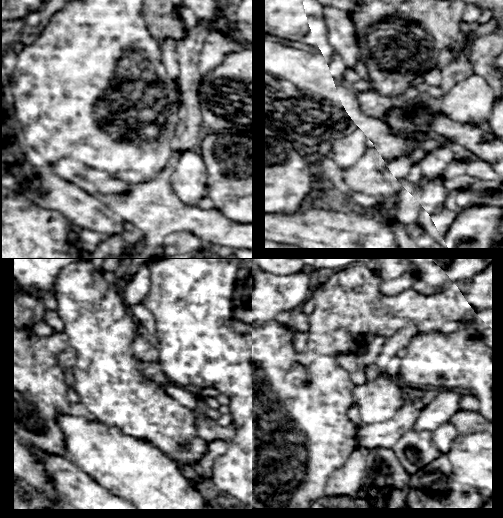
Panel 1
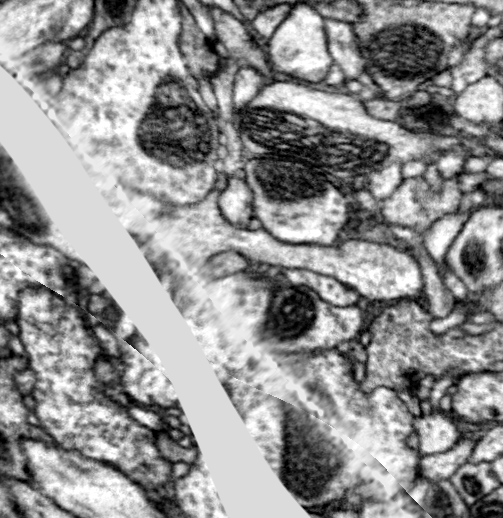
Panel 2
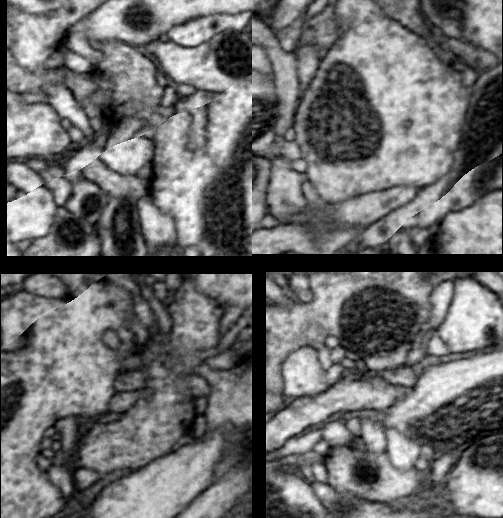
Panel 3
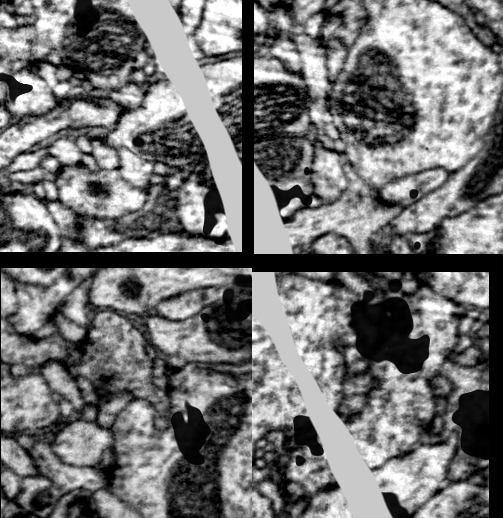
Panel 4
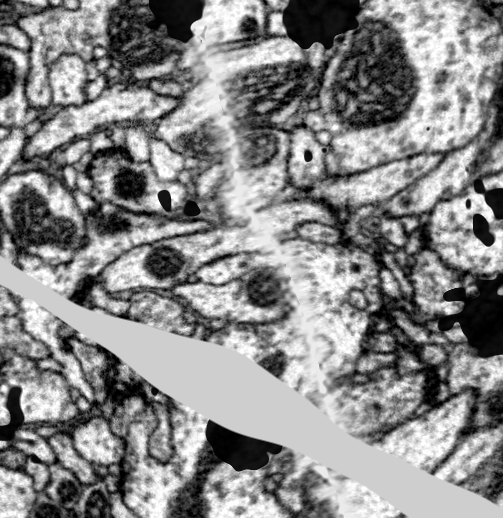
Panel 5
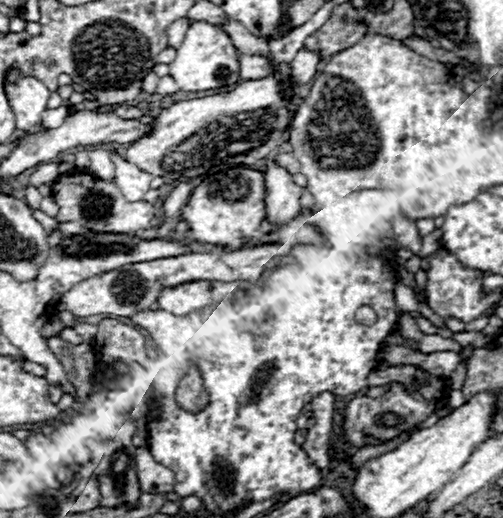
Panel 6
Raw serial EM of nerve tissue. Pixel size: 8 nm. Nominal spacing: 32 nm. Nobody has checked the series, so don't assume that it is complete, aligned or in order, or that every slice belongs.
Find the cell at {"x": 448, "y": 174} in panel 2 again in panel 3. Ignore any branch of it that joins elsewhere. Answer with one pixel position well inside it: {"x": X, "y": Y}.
{"x": 336, "y": 433}

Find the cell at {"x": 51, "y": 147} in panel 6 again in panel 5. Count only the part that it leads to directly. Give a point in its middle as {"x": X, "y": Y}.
{"x": 119, "y": 103}

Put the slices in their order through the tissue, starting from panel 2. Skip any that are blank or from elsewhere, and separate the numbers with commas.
2, 1, 4, 3, 5, 6

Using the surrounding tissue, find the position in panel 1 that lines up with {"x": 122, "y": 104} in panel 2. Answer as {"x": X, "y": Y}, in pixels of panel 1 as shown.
{"x": 79, "y": 80}

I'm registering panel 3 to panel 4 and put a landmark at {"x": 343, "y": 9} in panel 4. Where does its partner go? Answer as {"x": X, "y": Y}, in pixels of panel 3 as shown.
{"x": 315, "y": 23}

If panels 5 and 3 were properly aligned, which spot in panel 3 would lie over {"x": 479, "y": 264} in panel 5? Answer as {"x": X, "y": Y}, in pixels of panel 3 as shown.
{"x": 241, "y": 290}

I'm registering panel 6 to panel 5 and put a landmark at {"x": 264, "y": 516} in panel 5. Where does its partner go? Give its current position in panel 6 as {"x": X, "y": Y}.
{"x": 293, "y": 468}

